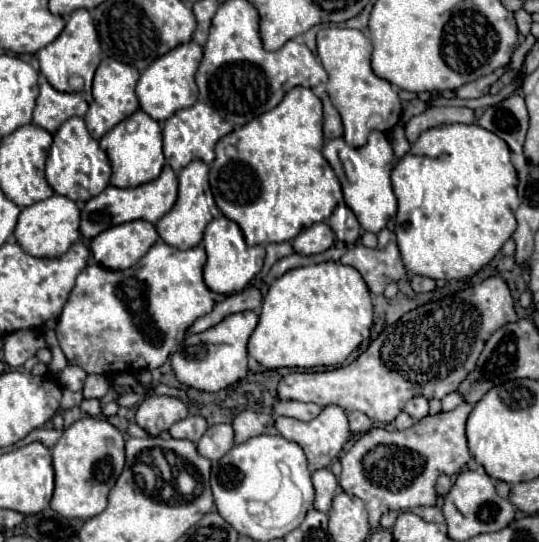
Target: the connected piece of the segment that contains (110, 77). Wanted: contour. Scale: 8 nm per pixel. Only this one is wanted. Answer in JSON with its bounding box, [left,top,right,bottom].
[92,59,138,131]

